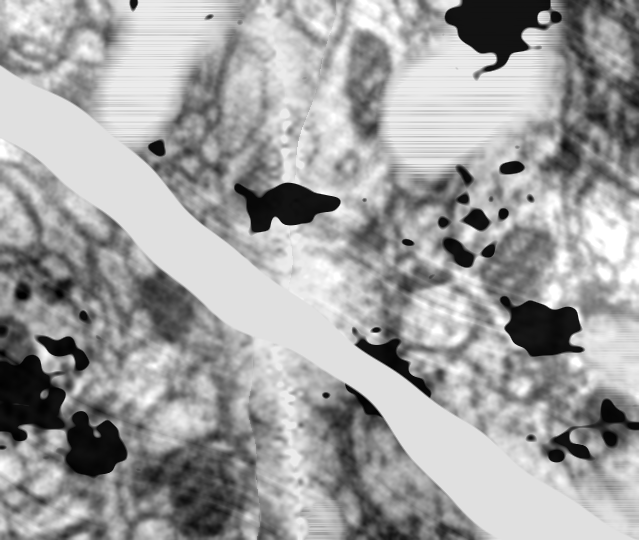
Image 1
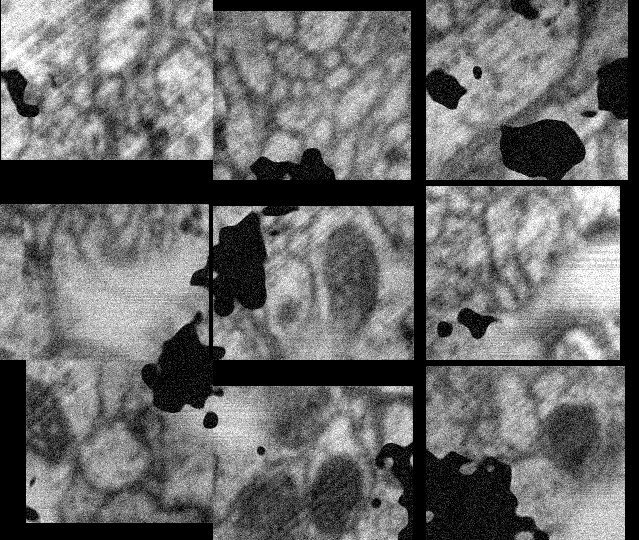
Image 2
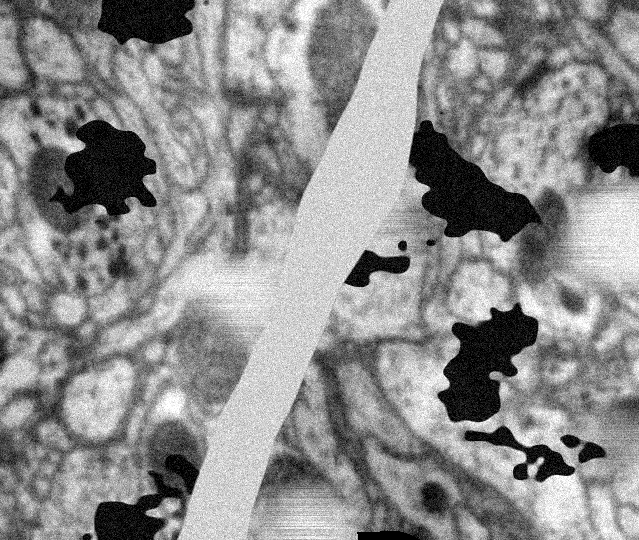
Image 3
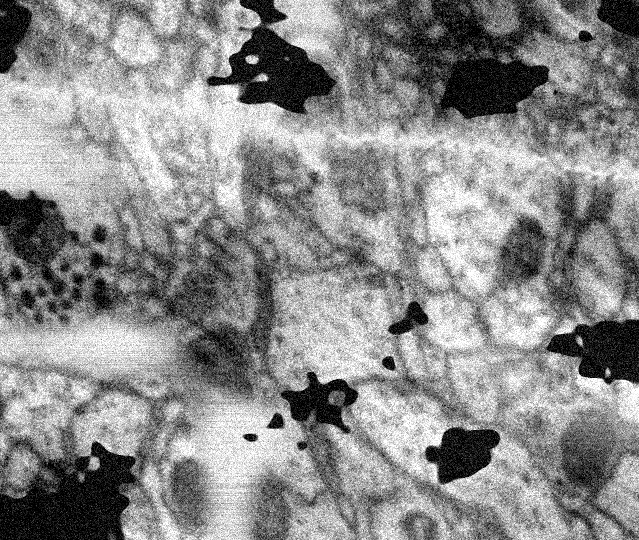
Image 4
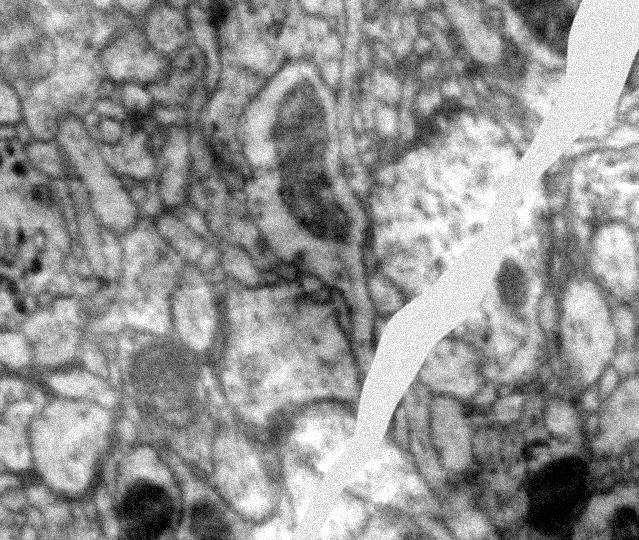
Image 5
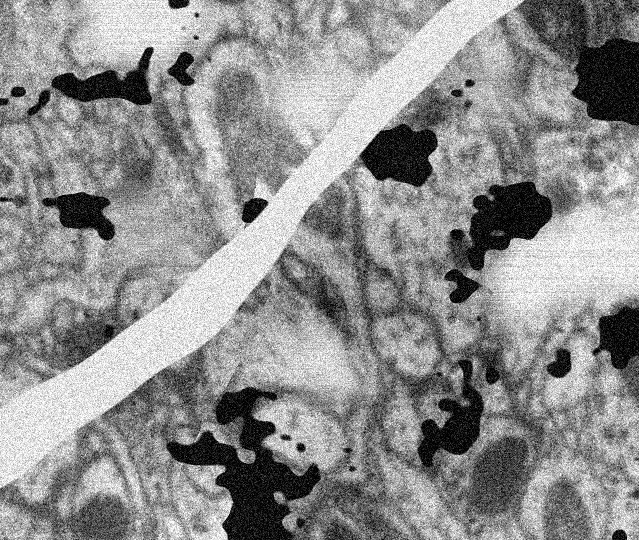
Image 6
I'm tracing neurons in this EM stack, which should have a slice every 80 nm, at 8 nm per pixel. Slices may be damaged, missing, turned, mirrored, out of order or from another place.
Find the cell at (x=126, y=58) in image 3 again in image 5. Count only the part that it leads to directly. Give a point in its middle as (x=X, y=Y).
(x=114, y=205)

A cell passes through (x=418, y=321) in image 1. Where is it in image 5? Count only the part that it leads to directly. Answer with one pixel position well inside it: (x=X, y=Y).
(x=450, y=367)

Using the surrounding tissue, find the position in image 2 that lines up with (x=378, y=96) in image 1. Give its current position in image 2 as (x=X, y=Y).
(x=343, y=281)

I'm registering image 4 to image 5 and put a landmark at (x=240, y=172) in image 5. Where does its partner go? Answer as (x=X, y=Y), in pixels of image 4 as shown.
(x=290, y=159)

